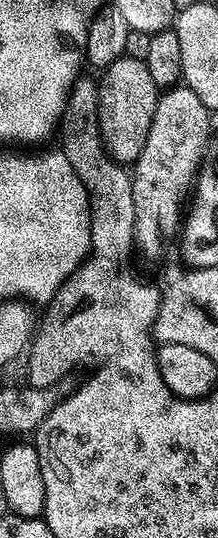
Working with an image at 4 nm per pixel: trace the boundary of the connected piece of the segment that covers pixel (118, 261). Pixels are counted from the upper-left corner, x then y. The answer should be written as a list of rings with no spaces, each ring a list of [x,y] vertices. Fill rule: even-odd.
[[[79,77],[70,93],[70,101],[66,107],[64,119],[60,124],[63,134],[61,153],[65,154],[68,164],[80,176],[87,194],[90,195],[90,252],[74,271],[67,276],[64,284],[49,299],[46,315],[41,315],[36,326],[36,333],[28,347],[30,358],[31,386],[50,386],[58,382],[64,375],[71,373],[77,362],[86,362],[90,358],[90,350],[98,350],[106,346],[107,355],[113,356],[128,344],[140,344],[151,337],[154,321],[158,315],[160,301],[159,287],[150,286],[147,290],[133,290],[134,274],[130,271],[130,253],[135,253],[133,226],[136,224],[136,204],[132,204],[131,171],[123,163],[117,162],[102,143],[102,133],[98,123],[98,84],[92,77]],[[110,218],[126,218],[126,226],[122,222],[113,222]]]

